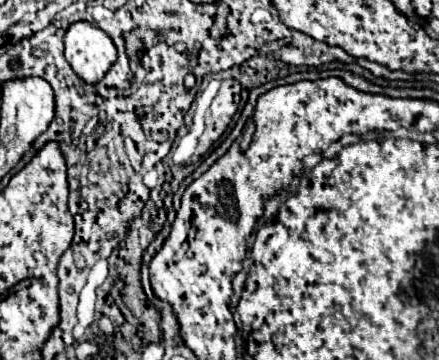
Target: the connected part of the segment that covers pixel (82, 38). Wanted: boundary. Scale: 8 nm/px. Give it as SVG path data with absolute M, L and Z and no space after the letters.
M75 22L65 34L65 58L87 84L97 84L117 60L111 38L89 22Z

